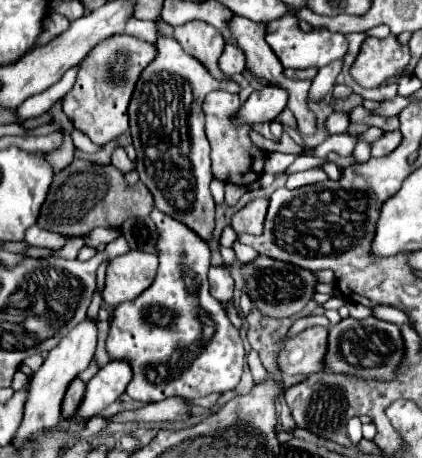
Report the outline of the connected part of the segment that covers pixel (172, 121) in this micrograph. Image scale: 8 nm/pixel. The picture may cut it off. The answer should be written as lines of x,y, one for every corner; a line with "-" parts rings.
158,37
156,49
158,55
140,73
128,105
130,133
138,153
138,175
162,213
186,223
208,241
214,229
214,199
210,193
210,145
204,133
202,103
210,91
226,89
228,93
238,93
240,87
232,79
214,79
206,67
184,53
180,43
172,37

